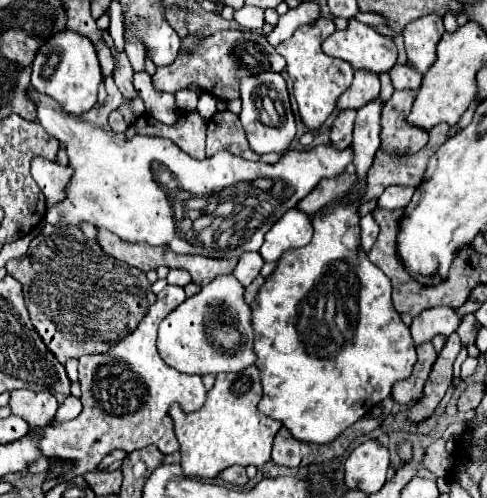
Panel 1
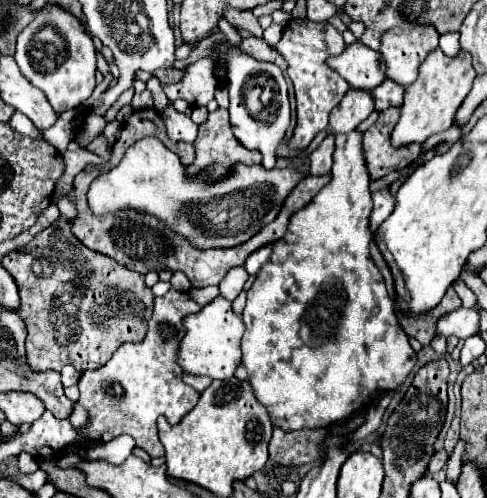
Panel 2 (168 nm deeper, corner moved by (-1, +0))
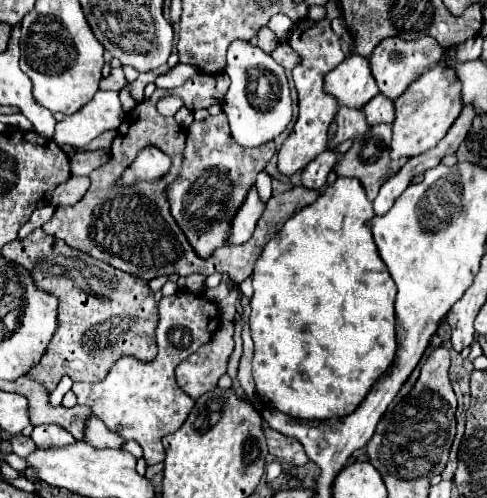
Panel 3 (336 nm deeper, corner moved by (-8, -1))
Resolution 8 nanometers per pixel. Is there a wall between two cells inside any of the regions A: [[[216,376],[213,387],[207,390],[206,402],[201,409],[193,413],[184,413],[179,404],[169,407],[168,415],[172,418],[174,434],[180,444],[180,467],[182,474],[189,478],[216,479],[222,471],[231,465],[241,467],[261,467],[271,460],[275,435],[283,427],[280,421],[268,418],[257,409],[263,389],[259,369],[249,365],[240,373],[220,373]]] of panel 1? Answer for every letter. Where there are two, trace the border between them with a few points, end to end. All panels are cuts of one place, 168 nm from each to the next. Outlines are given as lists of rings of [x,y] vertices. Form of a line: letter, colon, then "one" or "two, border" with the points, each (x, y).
A: one

